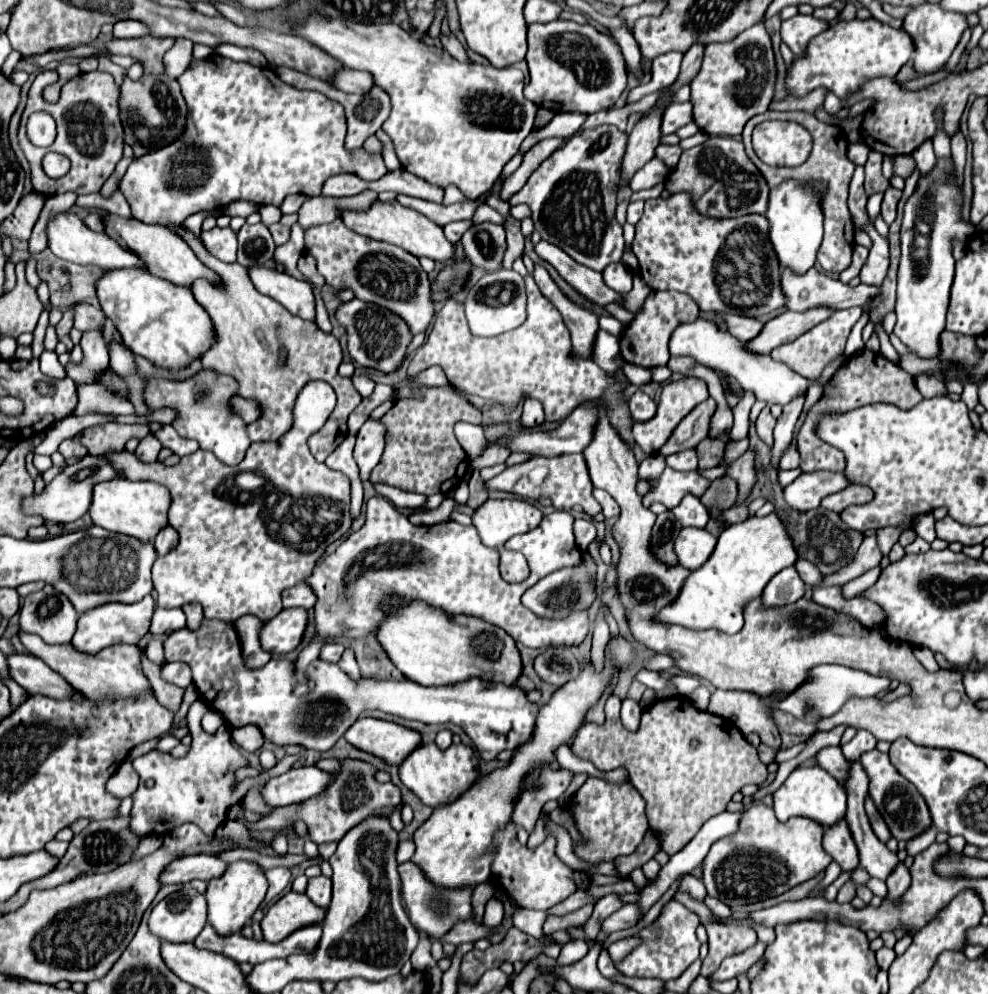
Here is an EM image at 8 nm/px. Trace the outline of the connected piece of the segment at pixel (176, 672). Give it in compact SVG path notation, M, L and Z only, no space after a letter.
M172 662L172 664L166 664L164 666L162 678L166 682L170 682L170 684L176 684L180 688L186 688L192 682L192 672L190 672L188 664L184 664L184 662Z

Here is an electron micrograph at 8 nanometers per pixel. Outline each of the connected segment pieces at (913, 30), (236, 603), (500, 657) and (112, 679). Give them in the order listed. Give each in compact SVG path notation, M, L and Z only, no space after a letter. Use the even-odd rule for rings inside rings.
M924 4L924 6L914 8L904 18L902 30L906 30L914 42L914 70L918 72L918 76L926 76L940 70L950 58L952 50L956 48L966 28L968 28L966 16L958 16L956 12L946 12L938 4Z
M310 380L310 382L300 390L300 394L298 394L298 398L296 398L296 404L294 404L294 424L292 424L292 428L290 428L284 436L280 436L276 442L254 442L254 444L248 448L246 458L244 458L238 466L226 466L226 464L222 464L222 462L216 460L216 456L214 456L212 452L208 452L208 450L196 450L194 454L182 456L180 462L178 462L176 466L172 466L172 468L164 466L162 462L144 464L144 462L140 462L134 454L130 454L130 452L126 452L126 450L124 450L124 452L118 452L118 454L108 454L108 458L110 458L110 460L114 462L114 466L122 472L124 478L128 478L128 480L152 480L152 482L158 482L158 484L166 486L166 488L170 490L170 494L172 494L172 506L170 506L170 518L168 518L168 520L170 520L170 526L180 534L180 542L178 542L178 546L176 546L170 554L160 556L160 558L154 562L152 580L154 580L154 590L156 590L156 594L158 594L158 598L156 598L158 606L162 606L162 608L182 608L184 604L200 602L202 608L204 608L204 616L206 616L206 618L216 618L216 620L224 620L224 622L234 622L234 620L238 620L238 618L244 616L244 614L256 614L262 622L266 622L266 620L270 620L272 616L276 616L276 614L282 610L282 598L280 598L282 590L286 590L286 588L290 588L290 586L294 586L294 584L306 582L306 578L312 576L312 570L314 570L314 566L318 564L318 560L324 556L324 550L326 550L332 542L344 538L344 536L350 532L350 528L352 528L352 514L350 514L350 480L348 480L342 472L330 470L326 464L316 462L316 458L314 458L314 456L310 454L310 450L308 450L308 436L314 434L314 432L318 432L318 430L326 424L326 420L330 418L334 406L336 406L334 388L332 388L330 384L326 384L326 382L322 382L322 380ZM240 472L258 472L258 476L262 476L266 482L264 482L264 486L260 486L260 488L254 490L254 492L240 492L240 490L234 488L234 476L240 474ZM284 522L290 524L290 526L300 534L300 540L298 540L298 542L286 542L286 540L280 538L280 528L282 528Z
M394 598L390 602L390 616L378 626L376 632L378 642L382 648L388 652L390 660L396 664L402 674L408 676L408 680L418 682L422 686L452 686L466 682L470 678L480 678L484 682L498 682L504 686L512 686L518 682L522 674L522 660L516 648L516 642L498 626L486 624L482 620L466 618L466 616L446 616L438 608L430 608L428 604L414 602L414 604L404 604L402 600Z
M22 630L18 632L18 636L30 654L42 658L54 672L58 672L74 688L78 688L92 700L116 702L116 700L126 700L126 698L138 698L144 692L152 692L152 686L142 672L142 648L136 644L114 644L98 652L98 656L86 656L78 652L72 644L50 646L42 638L34 634L26 634Z

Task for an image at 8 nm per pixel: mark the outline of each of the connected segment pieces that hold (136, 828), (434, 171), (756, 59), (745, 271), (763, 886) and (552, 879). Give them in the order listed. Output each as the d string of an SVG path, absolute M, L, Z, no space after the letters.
M196 700L188 710L188 720L192 720L192 748L184 758L174 758L170 754L152 750L136 760L132 760L134 770L140 776L138 790L132 794L134 806L130 814L130 832L136 836L168 834L172 828L186 822L196 824L204 834L212 836L220 824L226 822L228 810L240 804L248 790L263 788L273 777L290 770L302 755L285 755L277 764L264 770L257 777L236 780L236 770L248 768L248 758L242 756L240 748L232 740L232 726L222 724L214 734L208 734L200 726L200 718L208 710L202 700Z
M310 16L306 24L294 34L310 40L318 48L324 48L346 68L368 70L370 74L374 74L376 84L392 98L392 112L382 130L390 136L402 168L430 184L440 184L442 188L456 184L468 198L476 200L480 194L492 188L504 164L520 150L524 138L533 130L536 106L524 98L524 74L514 66L498 70L494 66L482 66L474 62L462 64L454 60L446 50L426 46L422 40L414 38L410 32L392 22L370 24L322 20L320 16Z
M764 22L754 24L734 40L710 44L704 50L704 62L698 76L690 84L694 122L702 132L710 136L740 136L746 120L768 110L772 102L774 82L774 52Z
M678 192L678 194L672 194L670 198L646 200L644 214L640 222L635 225L635 230L632 250L640 262L640 276L652 290L684 292L700 306L700 310L744 314L744 316L756 316L756 318L786 306L786 294L782 292L782 284L780 284L780 276L784 268L770 242L770 236L768 236L770 224L766 216L748 214L748 216L716 220L716 218L700 214L694 208L692 194Z
M752 804L742 814L740 830L726 840L714 842L714 848L702 860L702 882L708 896L736 908L784 894L800 882L814 878L832 862L822 848L822 836L824 828L814 824L814 820L790 818L788 822L778 822L772 808Z
M510 824L510 828L506 832L502 832L502 840L498 842L498 856L494 858L494 868L492 868L492 874L498 878L498 882L510 892L516 896L518 904L522 904L522 908L534 908L534 910L548 910L550 906L566 900L572 892L576 892L576 886L574 882L570 880L570 868L566 864L562 864L556 854L554 854L554 838L548 836L544 840L544 844L540 844L536 850L528 850L526 846L520 846L518 840L514 840L516 836L516 826Z

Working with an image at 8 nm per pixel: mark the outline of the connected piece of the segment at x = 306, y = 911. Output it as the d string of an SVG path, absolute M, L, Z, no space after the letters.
M288 892L278 902L274 902L264 914L260 928L266 942L280 942L296 928L306 924L320 924L324 920L326 910L312 904L306 894Z

